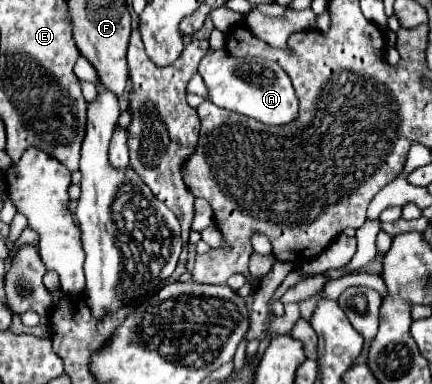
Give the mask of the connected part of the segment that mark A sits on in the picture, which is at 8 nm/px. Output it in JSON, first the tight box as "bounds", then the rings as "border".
{"bounds":[199,50,299,126],"border":[[[211,50],[199,64],[209,88],[209,100],[231,112],[249,116],[267,126],[285,126],[299,116],[299,102],[289,76],[275,62],[263,58],[235,58],[225,50]]]}

